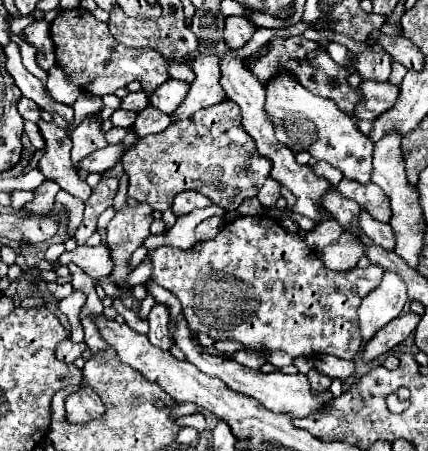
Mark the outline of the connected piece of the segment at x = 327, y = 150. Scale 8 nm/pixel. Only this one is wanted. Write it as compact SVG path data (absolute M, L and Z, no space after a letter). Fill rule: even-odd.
M283 72L273 78L267 86L265 110L267 118L275 126L275 138L293 152L309 152L317 160L329 162L333 168L341 170L345 178L357 180L361 184L371 182L371 160L373 160L373 144L367 136L363 136L355 122L337 108L335 102L327 98L319 98L303 88L293 74Z

